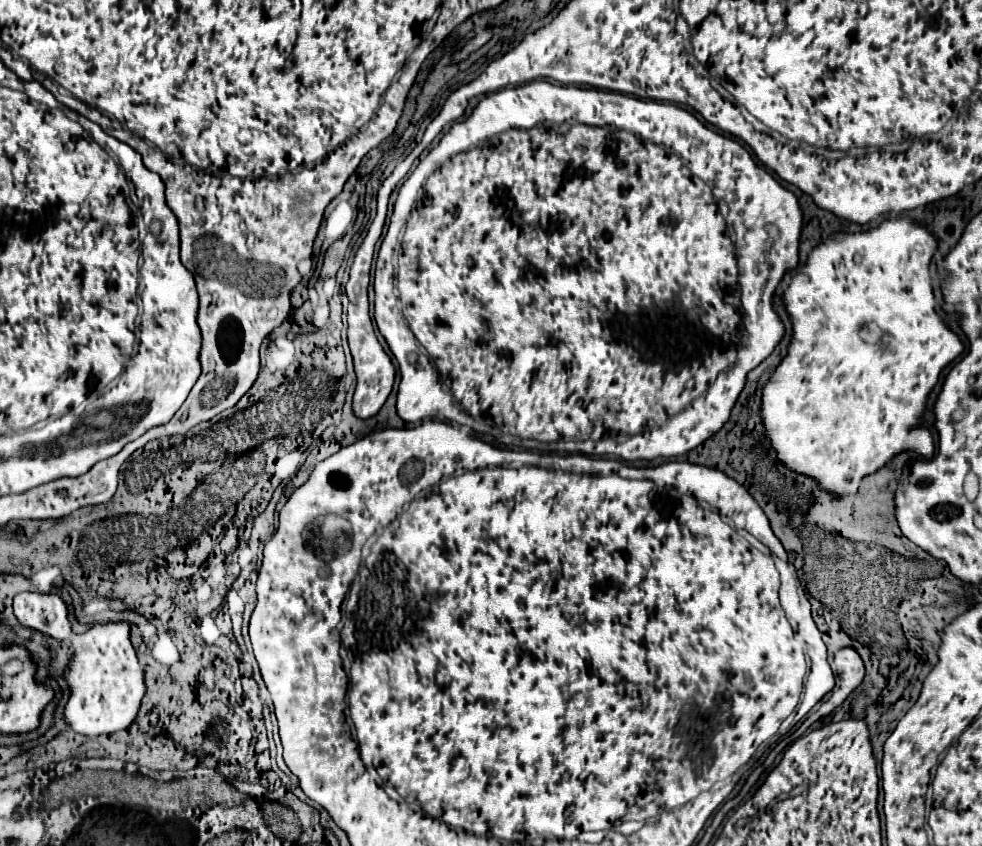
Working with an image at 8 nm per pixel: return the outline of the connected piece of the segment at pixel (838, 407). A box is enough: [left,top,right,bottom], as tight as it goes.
[762,216,964,498]

